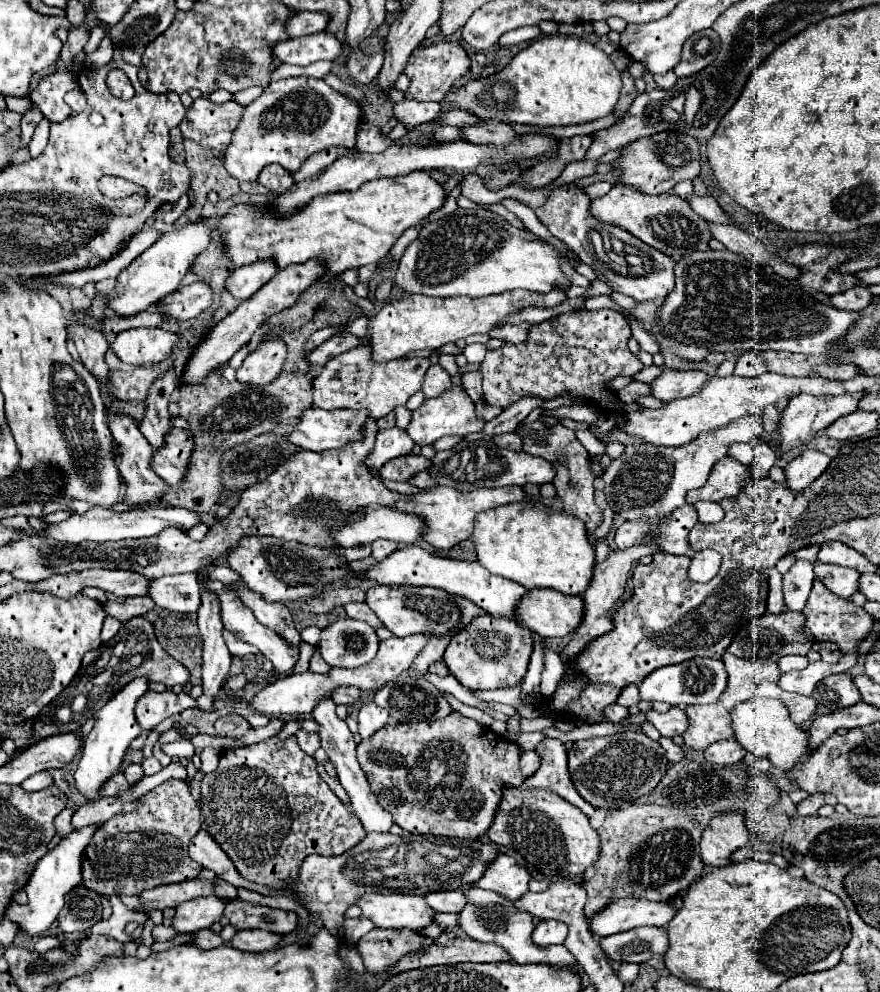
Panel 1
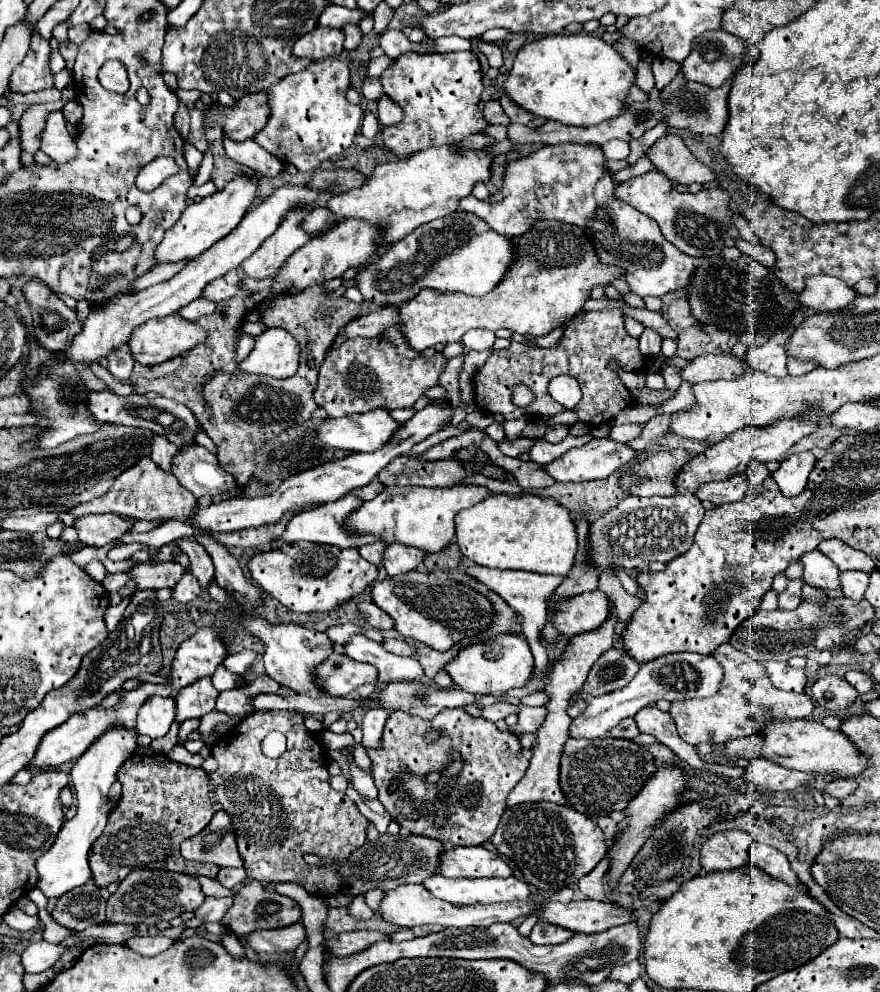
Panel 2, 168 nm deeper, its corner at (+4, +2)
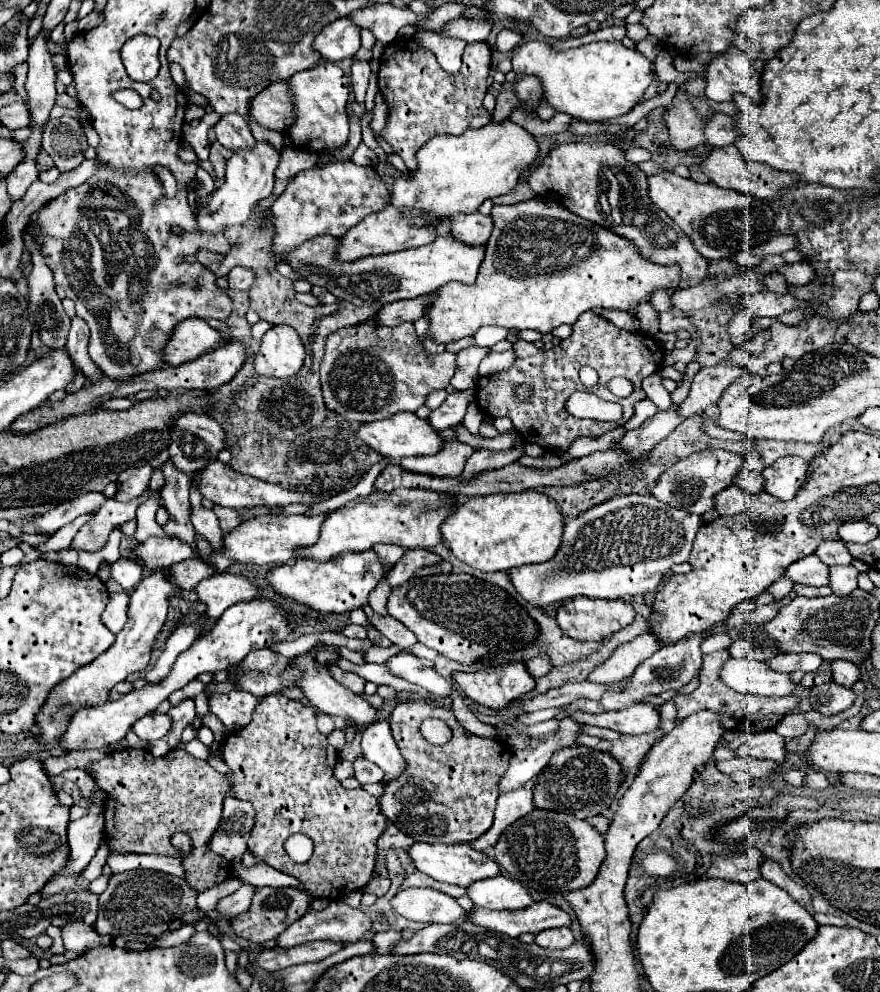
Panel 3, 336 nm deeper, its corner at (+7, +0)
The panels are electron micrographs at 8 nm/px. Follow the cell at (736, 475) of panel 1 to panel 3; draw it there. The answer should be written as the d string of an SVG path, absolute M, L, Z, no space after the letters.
M731 484L729 488L725 488L723 492L717 494L717 498L715 498L715 510L721 516L743 514L747 510L747 494L739 486Z

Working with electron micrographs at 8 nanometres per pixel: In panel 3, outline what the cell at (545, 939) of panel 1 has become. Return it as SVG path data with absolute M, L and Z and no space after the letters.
M551 928L535 936L535 944L539 944L541 948L549 948L549 950L565 950L573 942L575 938L569 928Z

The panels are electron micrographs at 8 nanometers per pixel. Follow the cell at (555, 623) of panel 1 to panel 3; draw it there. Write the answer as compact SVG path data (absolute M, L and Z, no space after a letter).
M579 596L579 598L567 600L557 610L555 618L565 634L569 634L575 640L587 642L587 640L603 640L603 638L619 632L621 628L629 626L635 618L635 610L633 610L631 602L625 602L625 600L591 600L591 598Z

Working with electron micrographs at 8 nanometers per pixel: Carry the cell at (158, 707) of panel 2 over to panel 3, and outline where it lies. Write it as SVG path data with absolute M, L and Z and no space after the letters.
M147 714L143 718L139 718L133 724L133 732L143 740L143 742L153 742L163 738L171 728L171 718L167 714Z

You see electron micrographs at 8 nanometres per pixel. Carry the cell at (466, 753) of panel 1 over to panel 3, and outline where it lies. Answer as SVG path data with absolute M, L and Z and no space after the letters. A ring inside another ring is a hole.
M421 700L399 702L391 712L389 724L409 770L385 784L381 808L387 818L417 842L429 844L465 844L485 834L493 822L493 810L499 796L497 782L509 766L509 746L501 740L479 738L467 732L449 706L441 708ZM425 718L443 720L453 730L451 740L441 746L429 744L419 730Z

